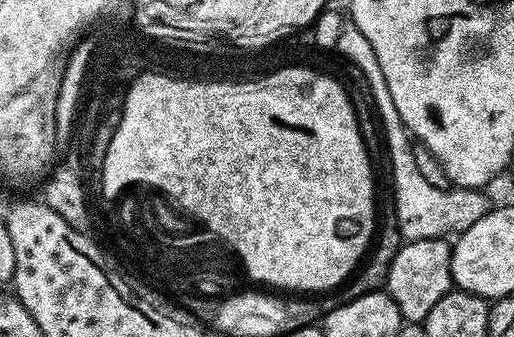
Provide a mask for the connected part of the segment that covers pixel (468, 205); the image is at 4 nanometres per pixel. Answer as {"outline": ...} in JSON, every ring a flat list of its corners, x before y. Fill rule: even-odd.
{"outline":[[344,22,341,37,337,37,334,50,338,54,343,54,359,70,363,74,362,82,369,89,373,89,375,104,383,119,385,151,391,154,391,179,395,182,395,223,400,231,398,234,407,241,441,239,454,236,460,231,469,229,469,225,481,221,481,217,485,217,488,211,492,210,491,202,487,200,482,190,457,186,437,189,437,185,429,185,429,181,421,177,420,171,417,170,415,149,409,138,409,132,397,113,397,105,393,105,393,97,389,97,389,85,385,85,385,73,381,73,381,65,377,65,377,53,373,53,373,45,369,45,365,33,361,33,361,29,357,29,355,23]]}

